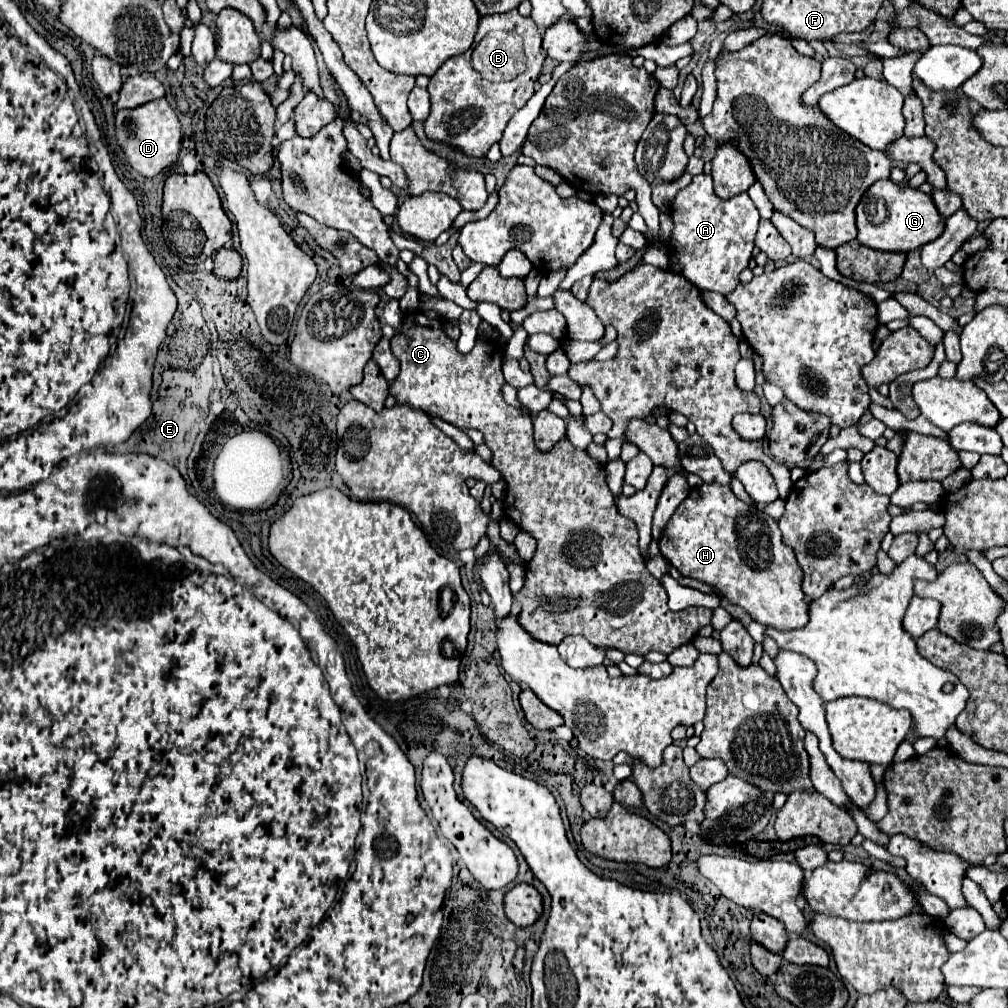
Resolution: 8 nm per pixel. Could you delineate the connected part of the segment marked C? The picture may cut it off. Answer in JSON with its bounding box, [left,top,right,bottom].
[390,311,712,655]

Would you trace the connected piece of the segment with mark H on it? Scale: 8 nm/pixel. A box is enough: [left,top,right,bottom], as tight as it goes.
[660,485,810,631]

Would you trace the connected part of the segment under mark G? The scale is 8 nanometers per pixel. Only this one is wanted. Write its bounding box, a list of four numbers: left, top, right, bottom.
[856,179,944,251]

